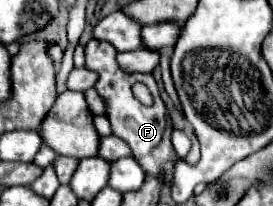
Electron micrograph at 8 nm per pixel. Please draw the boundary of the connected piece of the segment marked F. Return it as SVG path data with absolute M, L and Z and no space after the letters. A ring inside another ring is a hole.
M90 41L84 49L86 55L86 63L84 67L98 73L98 81L94 85L94 89L98 91L98 95L104 99L106 105L106 117L110 121L112 127L112 135L124 139L132 151L132 157L136 157L136 161L140 161L140 165L144 165L144 171L150 175L166 175L166 185L170 185L172 181L172 169L174 169L174 161L176 161L176 151L170 143L170 133L172 133L172 121L168 117L168 111L164 107L164 101L160 99L156 81L152 75L142 75L142 73L134 73L128 75L124 71L120 71L120 67L116 65L116 49L112 49L112 45L104 43L104 41ZM134 83L144 83L150 93L154 103L142 105L134 93L132 93L132 85Z

